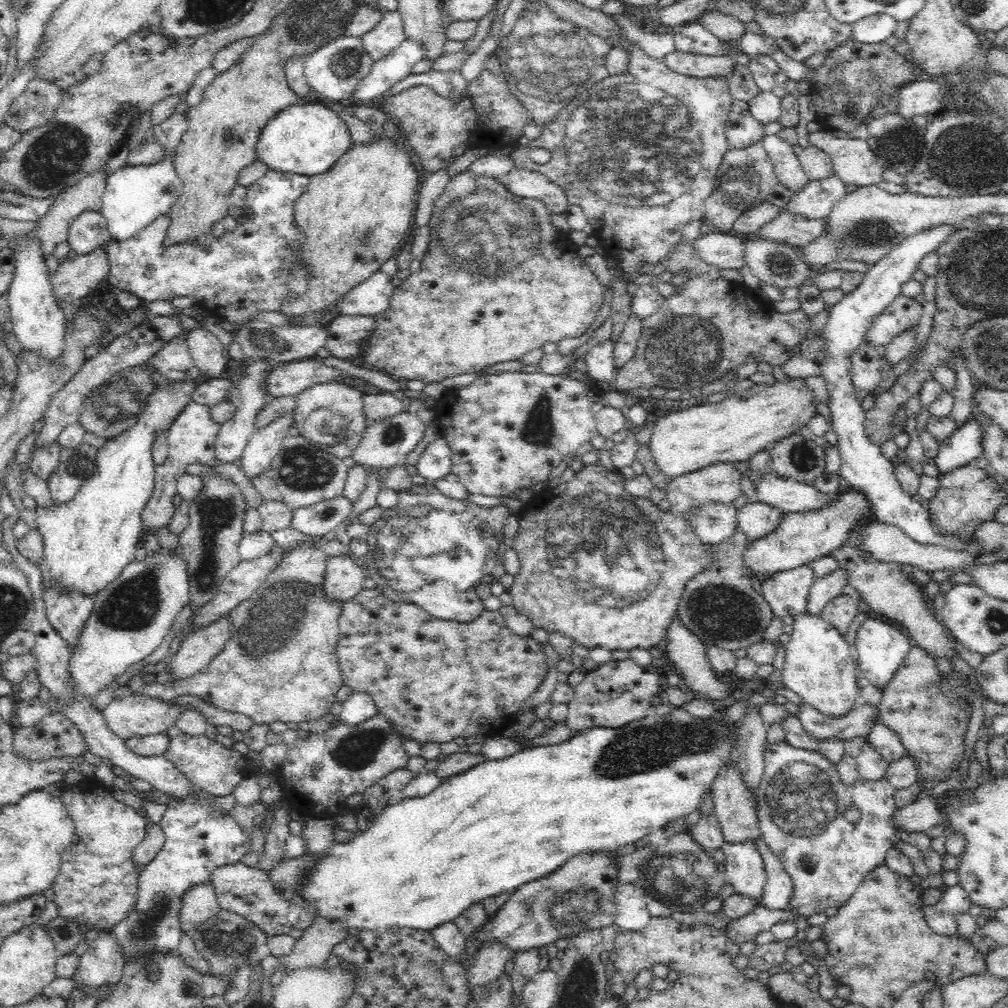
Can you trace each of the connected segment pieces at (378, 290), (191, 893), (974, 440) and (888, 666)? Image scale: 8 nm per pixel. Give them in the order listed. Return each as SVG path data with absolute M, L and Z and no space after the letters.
M384 271L373 272L342 297L337 314L376 317L390 306L394 290L394 284Z
M210 880L188 888L188 892L184 892L182 896L182 908L179 912L181 932L192 937L192 930L212 918L220 909Z
M978 412L972 413L968 420L946 438L939 442L939 451L935 457L935 464L940 475L966 466L981 457L982 448L982 429L975 420Z
M866 619L858 630L855 646L858 649L858 669L861 671L860 678L862 678L863 683L873 684L883 690L892 680L894 673L899 670L900 664L912 646L912 640L899 628L880 620Z

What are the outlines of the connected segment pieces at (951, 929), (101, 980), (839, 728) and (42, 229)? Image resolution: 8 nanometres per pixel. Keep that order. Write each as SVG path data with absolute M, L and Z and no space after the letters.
M957 884L948 887L937 903L922 908L922 911L925 921L934 932L941 935L956 936L957 924L953 916L969 912L970 904L965 890Z
M111 931L100 933L79 957L78 968L72 981L92 987L114 985L122 978L124 964L119 944L113 939Z
M858 702L846 716L825 716L808 703L799 704L802 727L818 742L830 739L850 740L865 737L879 720L879 709L869 703Z
M105 166L98 172L84 176L84 179L80 180L74 187L54 196L55 201L50 205L48 212L37 220L37 225L28 233L28 237L40 241L40 251L44 253L44 259L54 253L58 244L64 243L68 239L68 230L79 214L84 211L101 212L102 197L107 186L108 176L109 172Z

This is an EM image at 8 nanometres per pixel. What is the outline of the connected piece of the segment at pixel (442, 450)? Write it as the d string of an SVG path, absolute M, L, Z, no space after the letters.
M440 436L429 442L415 464L420 476L428 482L442 480L451 473L451 448L448 441Z

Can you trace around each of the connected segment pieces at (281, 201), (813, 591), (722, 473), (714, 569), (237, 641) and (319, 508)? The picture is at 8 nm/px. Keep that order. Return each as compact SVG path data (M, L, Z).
M269 170L264 177L247 188L243 201L245 206L252 208L250 220L238 224L233 232L225 232L221 238L214 238L209 233L197 237L196 241L186 241L165 248L164 240L170 219L167 215L159 216L129 240L110 241L104 246L108 256L107 280L112 286L131 292L145 304L154 300L172 301L175 296L193 296L207 315L218 320L228 320L238 326L256 319L258 313L264 310L276 312L284 301L294 297L297 299L308 288L309 272L307 266L303 266L303 262L299 260L302 233L295 228L293 217L293 206L308 184L308 176Z
M840 568L824 578L816 578L809 591L807 612L820 617L826 604L841 596L844 586L848 584L848 571Z
M734 462L710 464L706 468L700 468L700 470L670 479L667 484L666 503L670 511L681 516L694 510L694 508L708 504L708 502L730 505L738 496L743 494L742 489L740 489L740 479L743 475L734 466Z
M736 528L730 538L711 545L709 565L688 581L684 588L677 617L689 632L706 646L737 652L763 641L765 630L774 618L771 607L752 587L752 574L743 565L747 536Z
M308 542L286 551L256 592L228 612L232 624L231 638L206 669L168 684L144 684L135 693L165 701L186 694L194 695L222 711L248 716L255 725L276 721L299 725L328 715L332 704L337 701L336 692L343 685L336 655L342 603L330 601L322 590L328 559L325 550L314 548Z
M344 495L307 507L292 508L291 527L308 536L330 535L338 524L346 520L351 510L352 503Z

